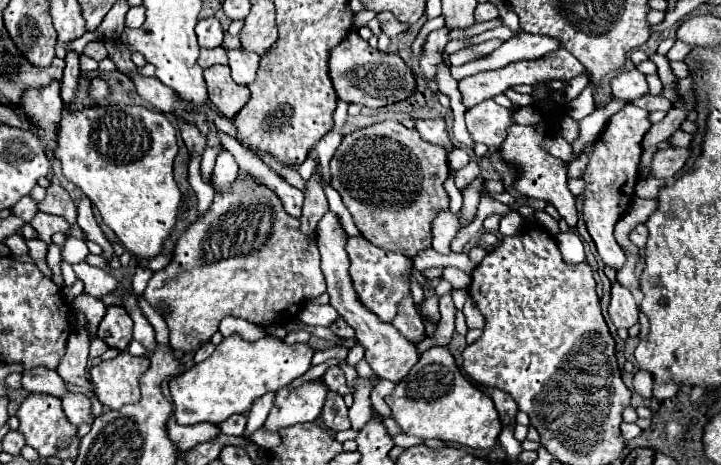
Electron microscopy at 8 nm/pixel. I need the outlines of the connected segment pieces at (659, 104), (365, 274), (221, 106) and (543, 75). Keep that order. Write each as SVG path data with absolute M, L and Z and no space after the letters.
M641 96L641 98L633 100L633 104L639 106L639 108L645 108L649 112L653 112L653 110L667 112L671 108L671 102L665 96Z
M349 238L347 240L347 254L351 258L351 278L353 286L361 298L361 302L377 314L383 322L391 322L397 314L397 304L399 300L409 292L409 280L407 280L407 270L413 266L411 258L405 258L401 254L385 252L373 246L365 238Z
M229 66L207 68L203 76L205 76L205 82L207 82L207 90L209 90L209 98L211 98L213 106L225 118L235 118L237 113L249 101L249 88L237 84L231 78Z
M555 50L555 52L547 52L545 56L537 58L537 60L519 60L519 62L511 62L499 70L489 70L489 72L479 72L475 76L469 76L469 78L463 78L459 82L459 90L463 94L463 104L467 108L473 108L475 104L487 100L487 98L493 98L497 94L503 94L505 90L517 86L517 84L543 84L543 82L551 82L551 80L563 80L563 82L569 82L571 78L579 76L579 74L585 74L587 78L591 78L591 74L585 70L585 66L573 56L569 54L567 50Z

